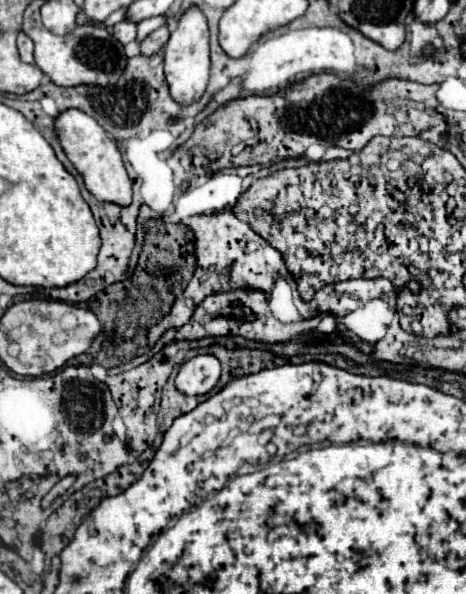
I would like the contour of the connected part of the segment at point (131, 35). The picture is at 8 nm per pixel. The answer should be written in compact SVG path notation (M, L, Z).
M127 20L115 24L113 30L115 30L115 38L117 38L121 44L127 44L127 42L135 40L135 36L137 36L137 26L135 26L133 22L127 22Z

